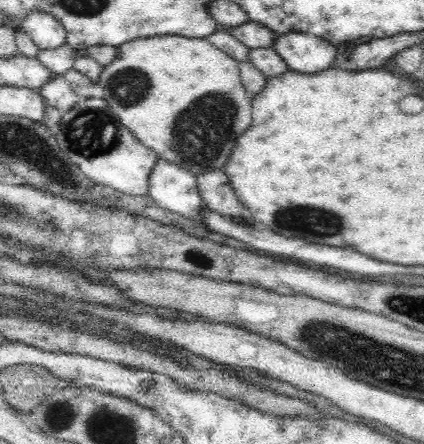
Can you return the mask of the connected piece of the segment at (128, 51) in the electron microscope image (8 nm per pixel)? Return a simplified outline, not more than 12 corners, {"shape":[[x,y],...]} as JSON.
{"shape":[[207,38],[121,44],[101,98],[195,176],[251,124],[239,62]]}

